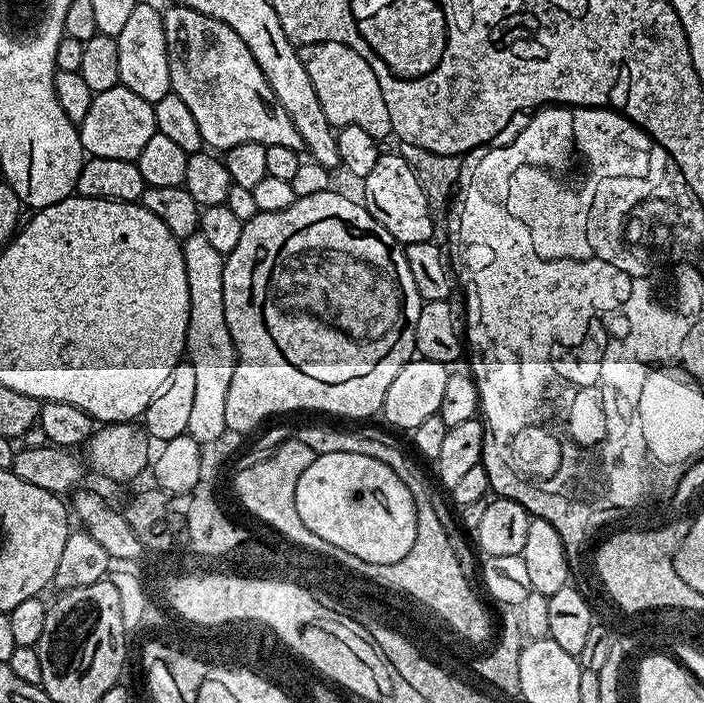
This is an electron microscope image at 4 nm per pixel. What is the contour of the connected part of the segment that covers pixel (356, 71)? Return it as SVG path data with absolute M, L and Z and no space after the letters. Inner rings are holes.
M318 42L303 45L299 54L306 74L310 74L310 86L314 86L314 94L318 94L318 102L322 102L322 110L333 128L362 126L362 130L378 142L393 135L390 110L386 110L386 98L382 98L382 86L378 86L370 62L366 62L358 50L342 46L342 42Z

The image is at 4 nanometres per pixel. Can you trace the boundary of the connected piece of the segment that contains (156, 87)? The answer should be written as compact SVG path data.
M144 2L136 3L125 28L122 29L122 34L118 34L115 38L118 46L120 83L134 90L138 98L146 98L146 102L152 105L166 98L166 94L172 91L172 83L161 9L159 7L156 9L154 5L144 4Z

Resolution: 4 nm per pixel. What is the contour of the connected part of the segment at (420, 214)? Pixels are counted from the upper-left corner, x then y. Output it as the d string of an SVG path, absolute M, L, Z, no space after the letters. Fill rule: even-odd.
M382 154L378 162L374 162L374 170L363 177L364 196L362 203L368 213L373 216L401 246L414 242L426 242L432 238L433 213L428 208L427 196L415 177L414 170L399 154Z

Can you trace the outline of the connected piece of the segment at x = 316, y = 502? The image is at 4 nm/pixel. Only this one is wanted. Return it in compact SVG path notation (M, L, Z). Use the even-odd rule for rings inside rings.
M322 453L306 466L302 478L298 478L298 490L294 490L294 502L298 518L306 522L306 530L314 530L318 538L326 538L334 546L354 554L362 562L396 563L410 553L418 541L416 502L411 490L385 462L358 453Z

